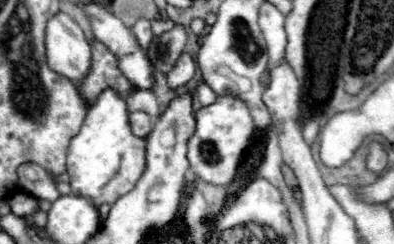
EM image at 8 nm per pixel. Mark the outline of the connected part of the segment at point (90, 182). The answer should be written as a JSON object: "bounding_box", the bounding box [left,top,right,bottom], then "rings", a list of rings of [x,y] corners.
{"bounding_box":[67,89,145,207],"rings":[[[105,89],[97,97],[95,105],[89,107],[79,135],[75,135],[69,145],[67,175],[69,175],[71,193],[89,197],[97,207],[103,203],[113,205],[119,197],[123,197],[125,193],[129,193],[133,189],[133,185],[137,183],[137,177],[141,177],[143,171],[145,171],[145,141],[139,137],[133,137],[133,133],[129,129],[129,111],[127,111],[125,99],[119,97],[113,89]]]}

